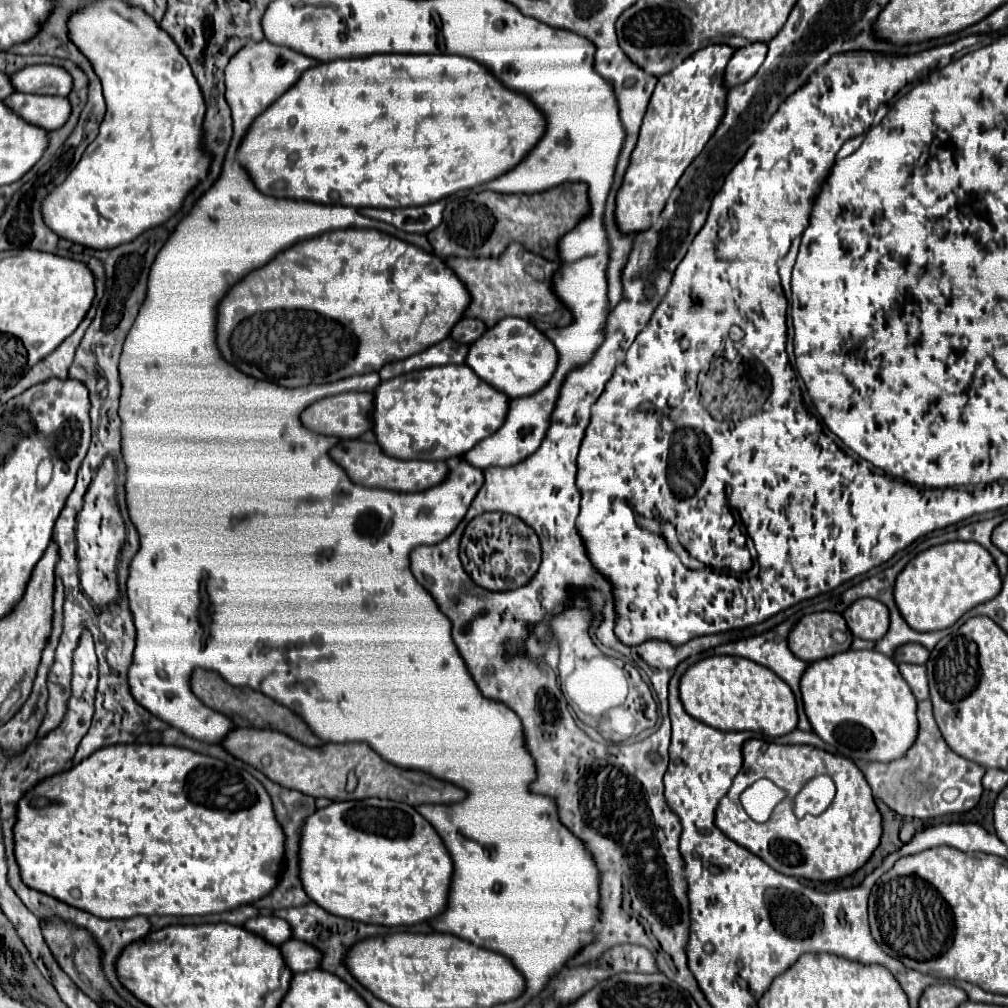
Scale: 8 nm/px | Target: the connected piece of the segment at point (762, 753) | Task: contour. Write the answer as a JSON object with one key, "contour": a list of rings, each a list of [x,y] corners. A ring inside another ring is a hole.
{"contour":[[[761,739],[745,741],[743,767],[717,805],[715,825],[729,839],[761,857],[775,871],[817,881],[835,881],[855,873],[871,857],[881,837],[881,815],[863,773],[851,759],[827,753],[813,745],[777,745]],[[817,775],[829,775],[837,787],[833,803],[817,817],[807,815],[797,819],[793,811],[779,809],[767,823],[755,823],[741,809],[739,795],[761,777],[771,779],[779,787],[803,787]]]}

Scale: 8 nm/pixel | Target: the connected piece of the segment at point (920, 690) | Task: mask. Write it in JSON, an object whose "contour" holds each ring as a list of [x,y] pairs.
{"contour":[[[899,663],[899,671],[901,671],[903,679],[907,681],[907,685],[911,687],[911,691],[913,691],[913,695],[915,695],[917,701],[929,697],[925,665],[907,665],[907,663]]]}

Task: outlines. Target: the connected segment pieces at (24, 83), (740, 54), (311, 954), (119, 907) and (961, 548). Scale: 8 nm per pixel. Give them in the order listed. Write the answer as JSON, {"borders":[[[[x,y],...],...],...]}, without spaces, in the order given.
{"borders":[[[[31,65],[13,75],[13,89],[19,93],[33,93],[33,95],[59,95],[67,97],[71,91],[71,75],[55,65]]],[[[751,43],[747,47],[741,47],[733,53],[729,65],[725,67],[725,87],[733,89],[739,83],[749,81],[765,61],[767,45],[765,43]]],[[[289,939],[285,941],[285,945],[279,945],[281,955],[285,957],[285,963],[289,965],[289,969],[293,969],[293,973],[303,973],[303,971],[311,971],[311,969],[319,969],[319,961],[321,961],[321,953],[297,939]]],[[[111,745],[91,753],[81,763],[73,765],[57,777],[47,777],[35,789],[29,789],[21,801],[17,801],[17,825],[15,837],[15,859],[19,865],[21,879],[27,887],[51,895],[71,907],[83,909],[101,919],[129,919],[135,915],[211,915],[235,909],[245,903],[253,903],[267,895],[277,885],[277,869],[283,859],[283,829],[279,827],[271,799],[263,785],[243,769],[227,765],[219,759],[167,745]]],[[[951,541],[915,555],[895,579],[893,597],[899,613],[915,631],[939,631],[951,627],[971,607],[995,597],[1001,577],[989,551],[975,541]]]]}

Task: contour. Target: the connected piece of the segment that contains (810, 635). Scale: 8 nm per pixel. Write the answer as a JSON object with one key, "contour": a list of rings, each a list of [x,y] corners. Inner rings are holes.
{"contour":[[[819,611],[803,615],[789,631],[787,643],[795,657],[799,657],[805,663],[813,663],[817,659],[831,657],[835,653],[847,651],[851,645],[851,633],[845,625],[845,619],[839,613],[833,611]],[[831,631],[845,631],[847,641],[835,643],[831,639]]]}

